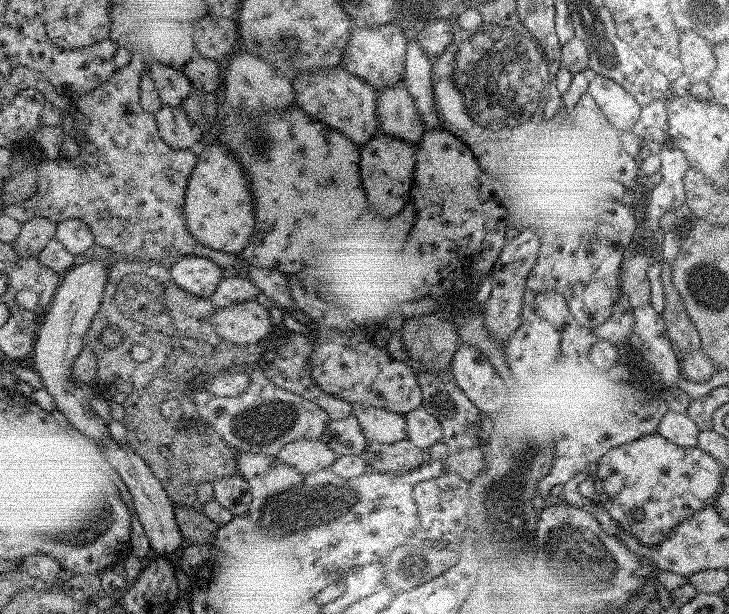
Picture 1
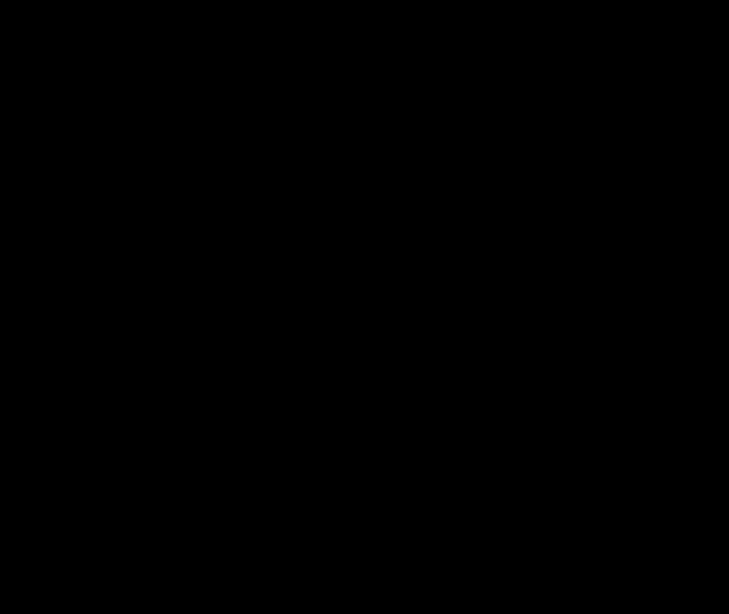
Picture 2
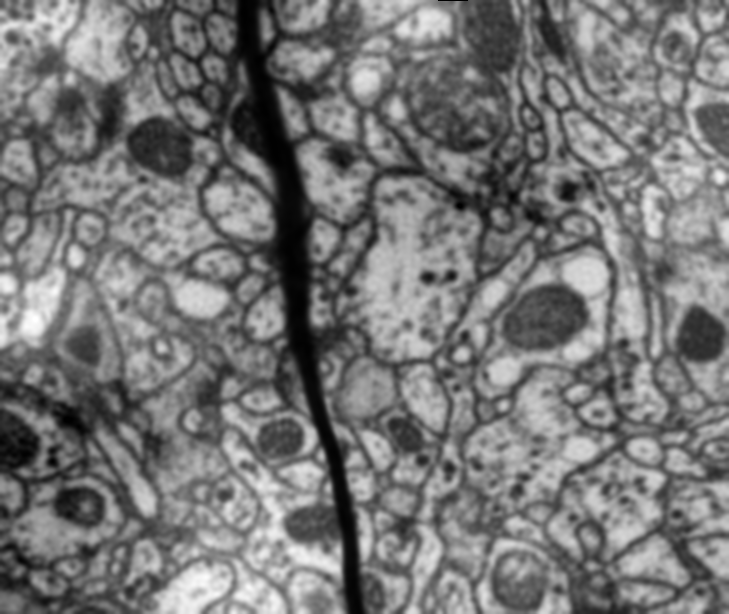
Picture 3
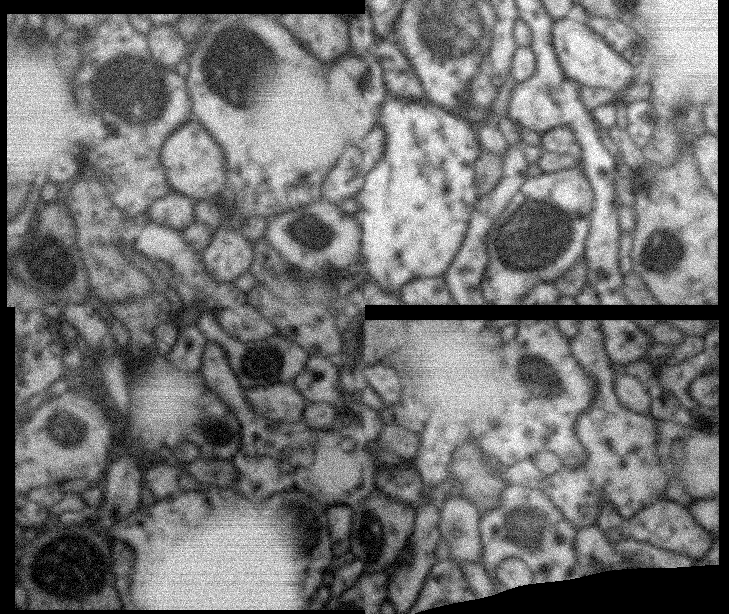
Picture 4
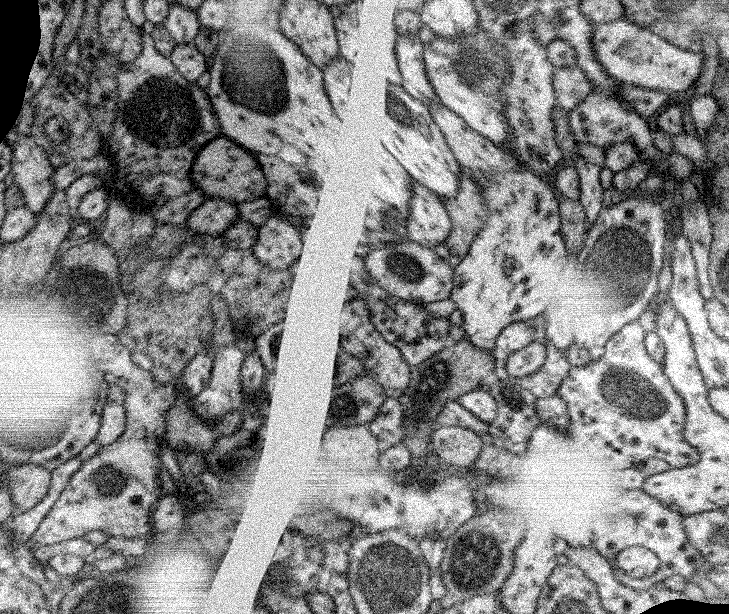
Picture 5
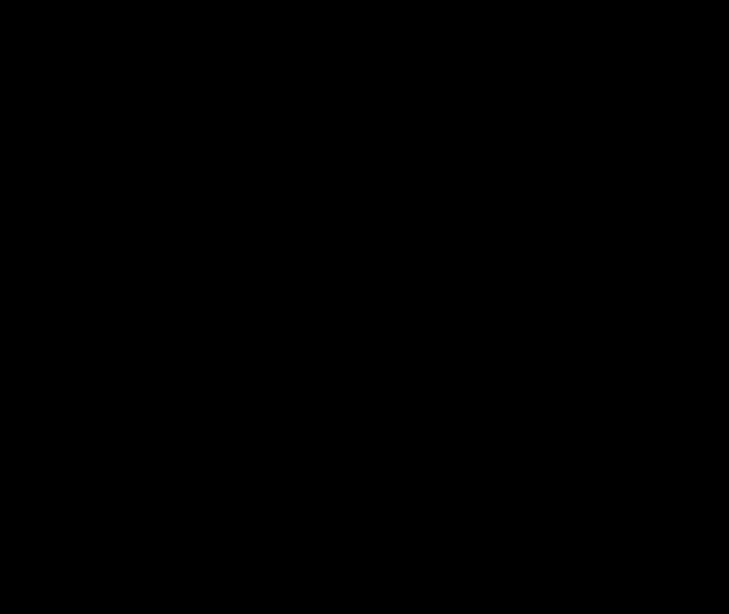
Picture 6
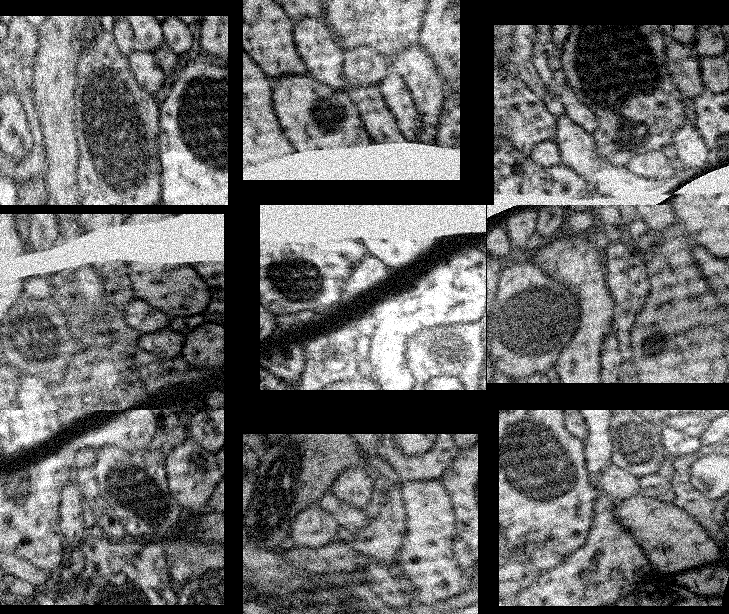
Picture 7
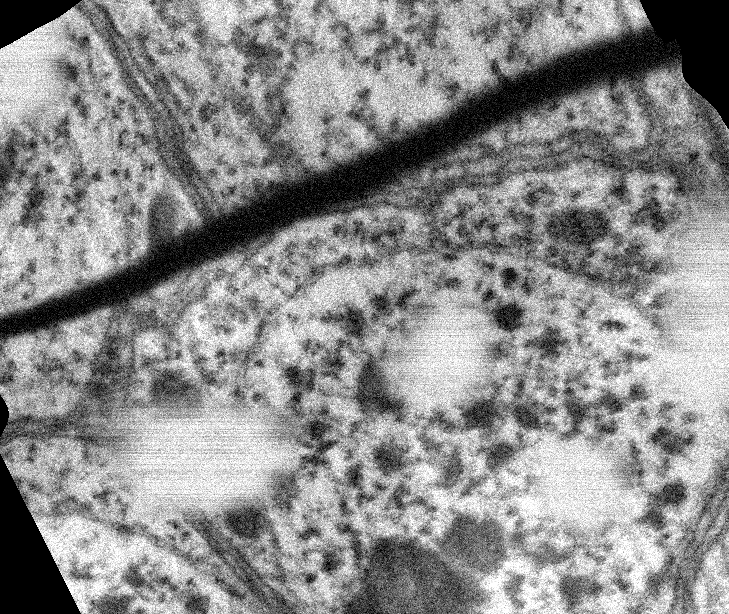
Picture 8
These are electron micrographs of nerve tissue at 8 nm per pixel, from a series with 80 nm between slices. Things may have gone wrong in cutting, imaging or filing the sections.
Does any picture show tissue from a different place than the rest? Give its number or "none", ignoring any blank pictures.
8

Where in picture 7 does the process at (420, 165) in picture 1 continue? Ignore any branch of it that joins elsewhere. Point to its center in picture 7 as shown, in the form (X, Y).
(448, 291)

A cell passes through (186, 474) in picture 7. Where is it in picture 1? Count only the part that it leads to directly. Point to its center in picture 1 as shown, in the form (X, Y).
(309, 456)

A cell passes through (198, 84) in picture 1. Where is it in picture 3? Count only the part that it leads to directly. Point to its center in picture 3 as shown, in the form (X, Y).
(216, 69)

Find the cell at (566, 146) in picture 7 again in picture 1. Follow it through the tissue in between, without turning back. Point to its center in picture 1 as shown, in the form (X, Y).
(623, 110)

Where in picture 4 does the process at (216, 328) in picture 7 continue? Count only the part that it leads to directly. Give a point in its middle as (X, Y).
(231, 254)

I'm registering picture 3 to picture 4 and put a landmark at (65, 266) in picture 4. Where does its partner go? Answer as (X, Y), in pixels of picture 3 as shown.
(95, 339)

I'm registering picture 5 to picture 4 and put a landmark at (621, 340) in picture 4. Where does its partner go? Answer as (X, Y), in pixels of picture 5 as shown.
(708, 355)

